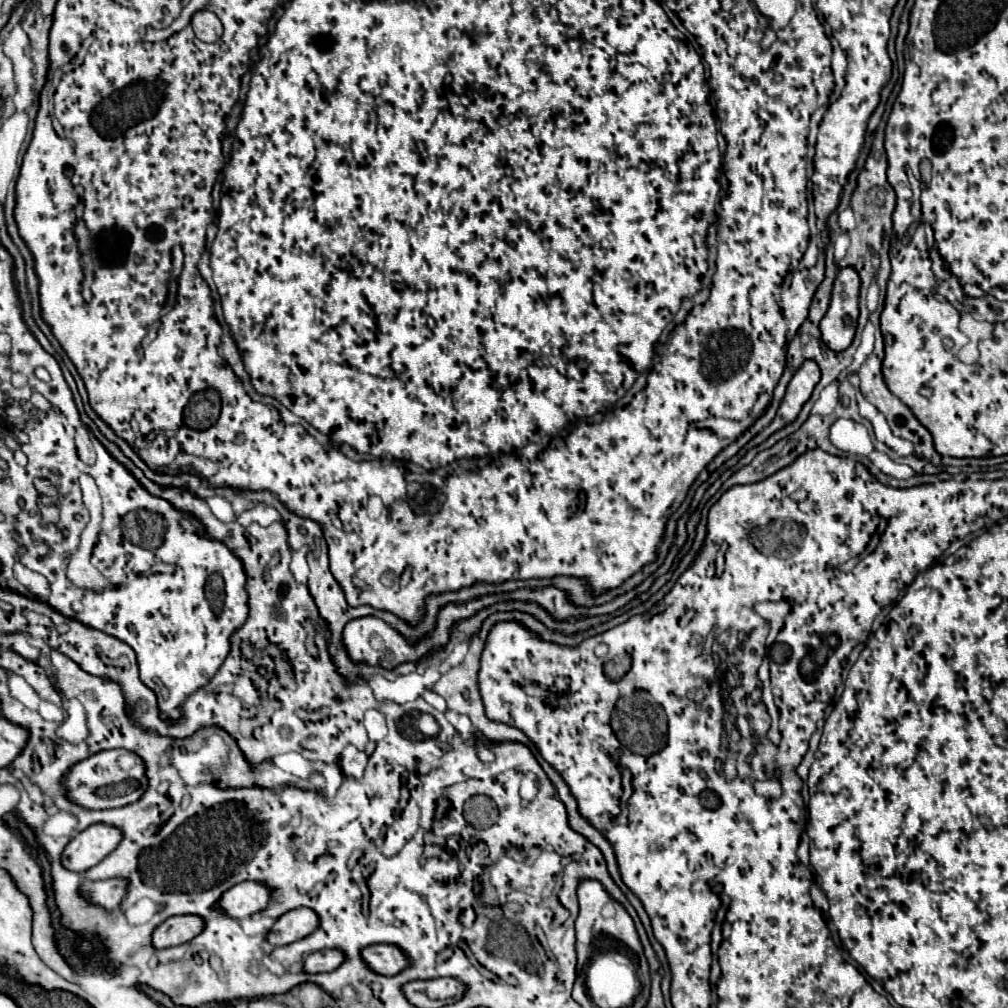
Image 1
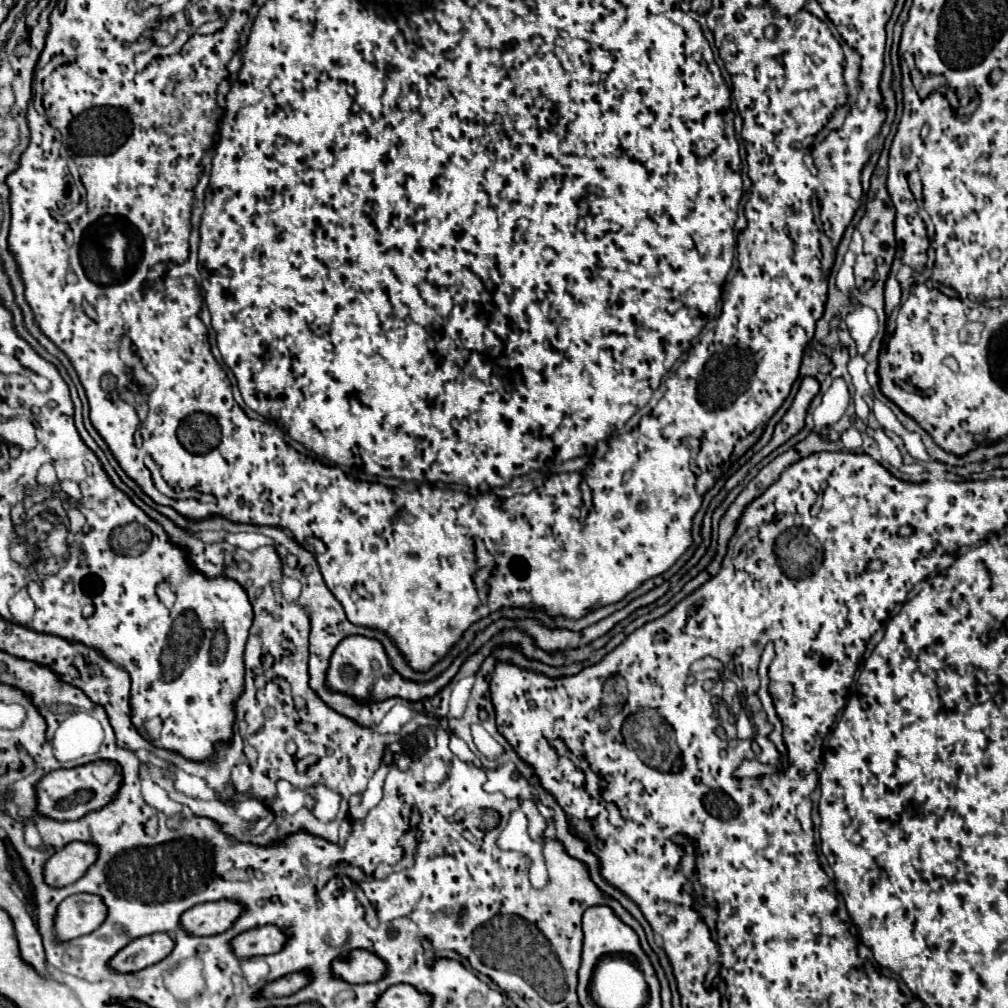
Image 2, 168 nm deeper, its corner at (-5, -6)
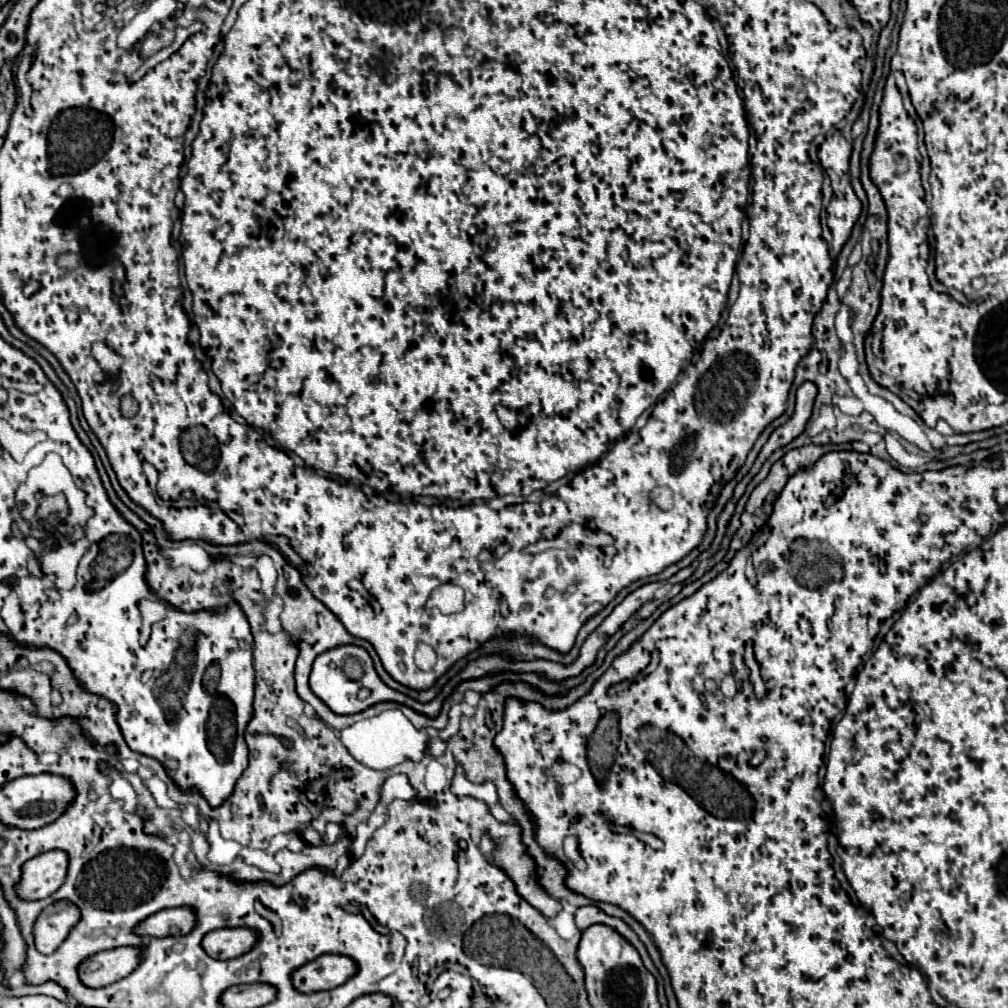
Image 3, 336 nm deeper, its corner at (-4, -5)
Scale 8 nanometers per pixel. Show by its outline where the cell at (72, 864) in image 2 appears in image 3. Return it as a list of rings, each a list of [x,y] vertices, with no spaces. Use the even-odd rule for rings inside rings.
[[[51,850],[31,858],[23,866],[21,884],[15,886],[17,894],[25,900],[41,900],[55,894],[67,878],[67,866],[69,858],[63,850]]]

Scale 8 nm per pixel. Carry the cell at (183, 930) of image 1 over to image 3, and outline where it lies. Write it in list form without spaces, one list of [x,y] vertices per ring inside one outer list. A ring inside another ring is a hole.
[[[121,946],[113,950],[103,950],[89,956],[79,966],[79,976],[85,986],[91,988],[107,986],[131,974],[131,970],[135,970],[135,966],[139,966],[141,960],[143,960],[141,946]]]

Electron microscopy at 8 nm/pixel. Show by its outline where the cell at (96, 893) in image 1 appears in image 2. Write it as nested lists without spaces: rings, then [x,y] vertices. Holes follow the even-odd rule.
[[[72,895],[64,899],[54,917],[54,935],[58,943],[92,933],[106,919],[106,907],[96,895]]]

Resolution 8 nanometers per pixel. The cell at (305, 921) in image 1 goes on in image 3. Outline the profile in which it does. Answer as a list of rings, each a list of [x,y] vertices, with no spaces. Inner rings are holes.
[[[223,928],[223,930],[209,932],[203,938],[201,946],[211,958],[231,960],[231,958],[239,958],[247,954],[247,950],[255,946],[255,942],[259,942],[259,934],[255,934],[255,930]]]

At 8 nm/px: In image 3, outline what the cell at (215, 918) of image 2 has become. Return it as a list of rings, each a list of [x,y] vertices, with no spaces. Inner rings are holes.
[[[187,906],[161,910],[147,920],[143,920],[135,932],[139,936],[183,936],[195,928],[195,910],[187,910]]]

